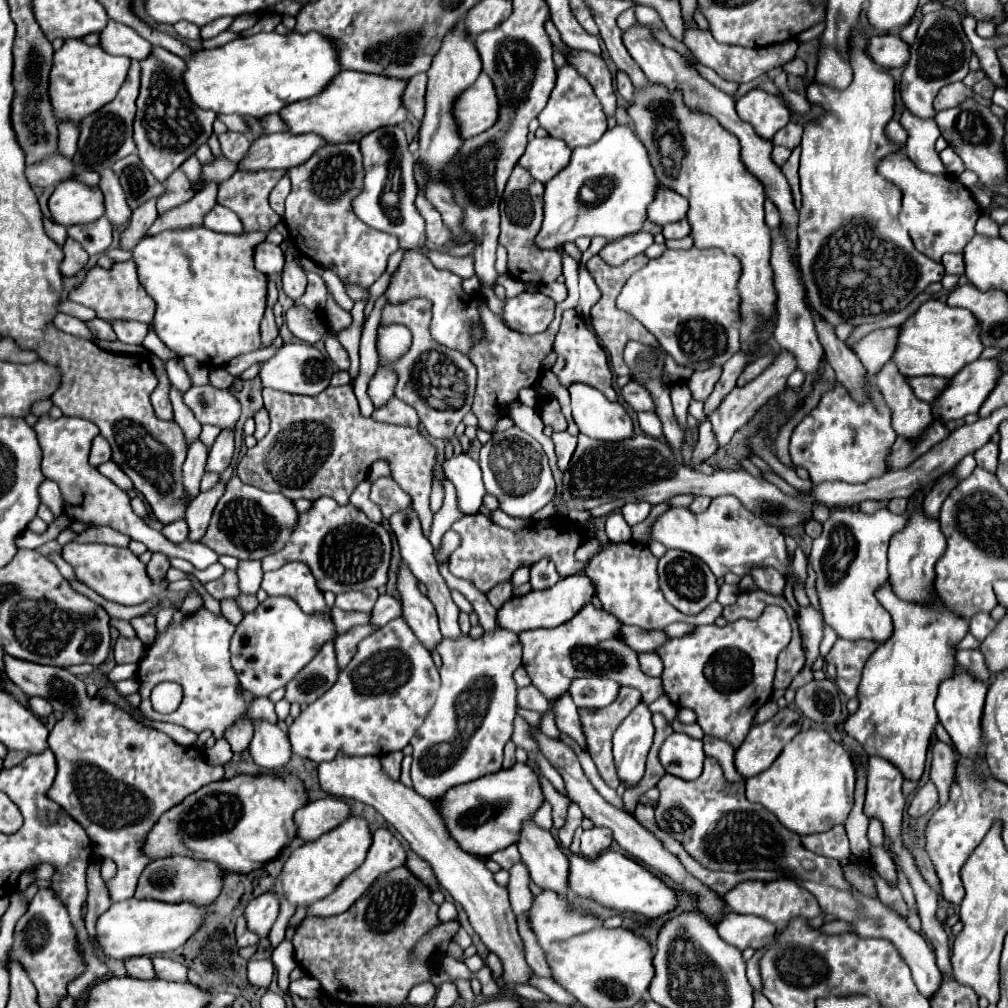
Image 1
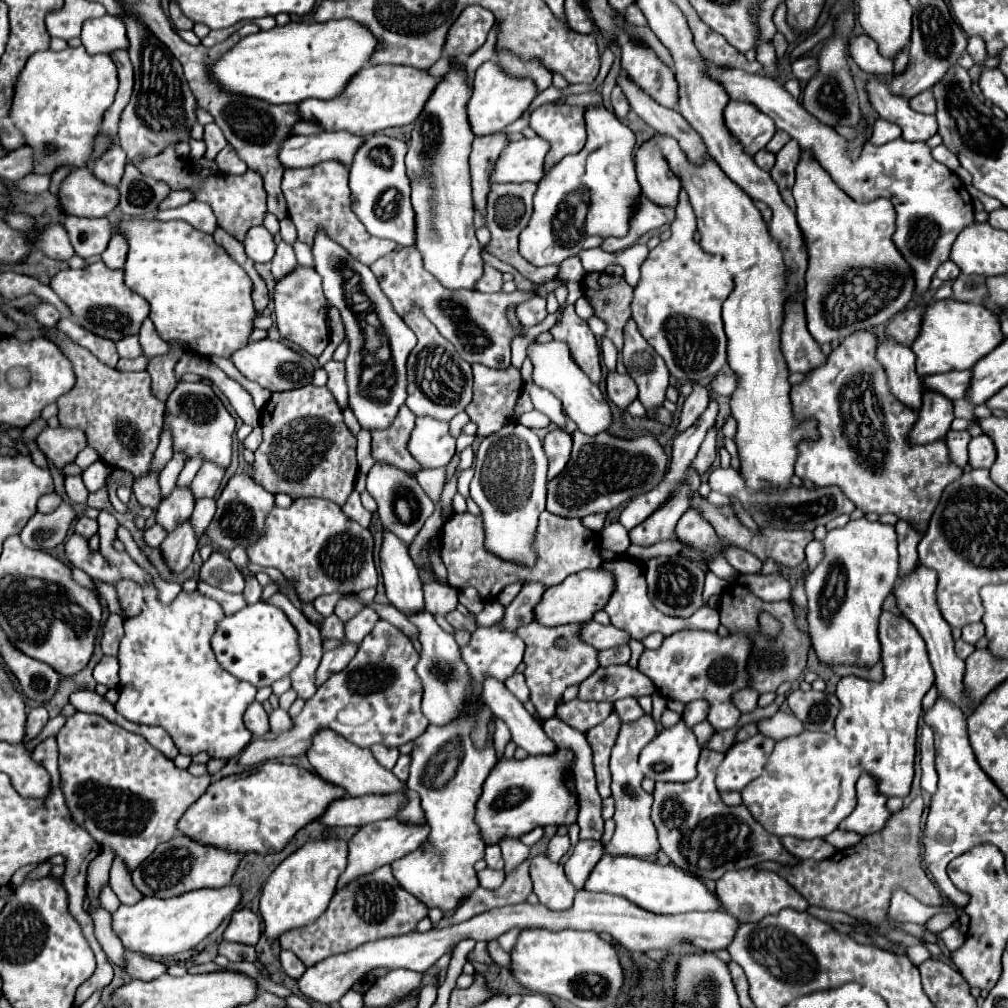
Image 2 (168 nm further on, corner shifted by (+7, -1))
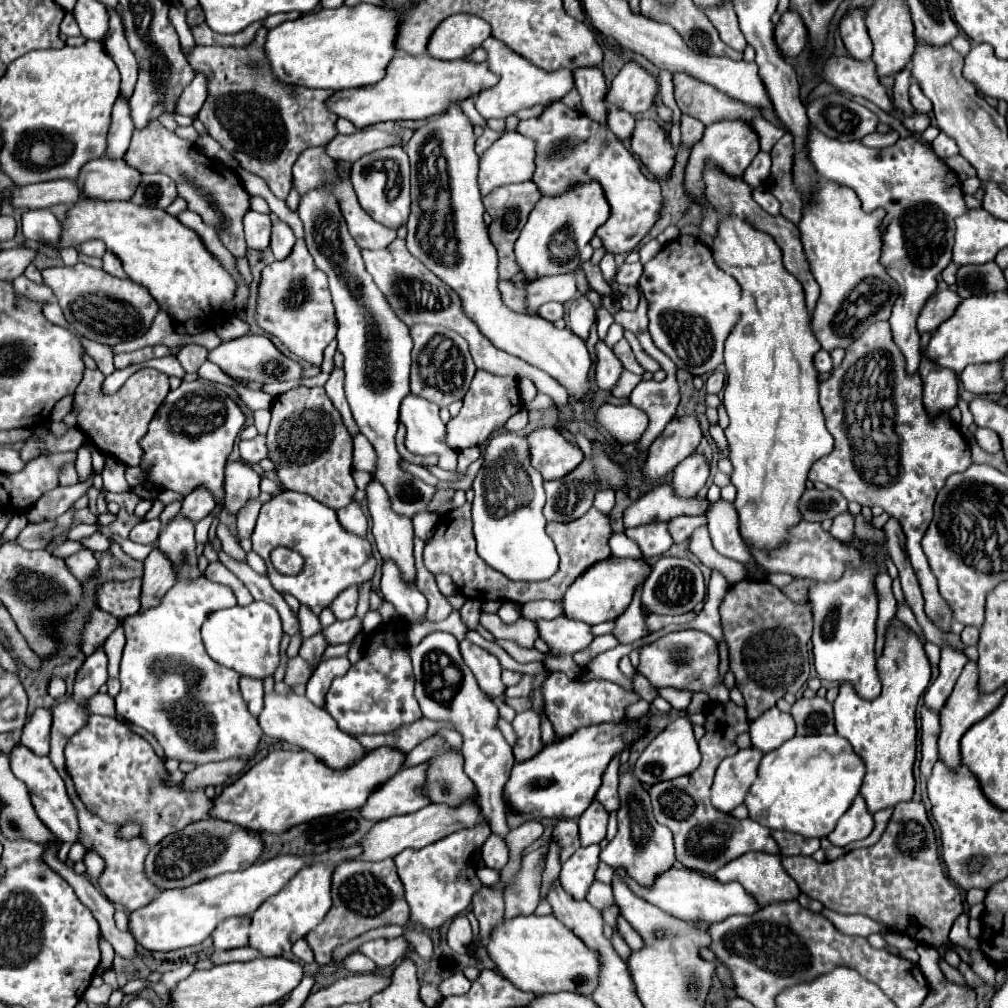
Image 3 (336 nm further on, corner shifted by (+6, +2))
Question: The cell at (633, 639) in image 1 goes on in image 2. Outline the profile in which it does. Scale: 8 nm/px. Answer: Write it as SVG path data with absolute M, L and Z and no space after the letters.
M589 621L581 627L579 639L583 643L589 643L591 647L609 649L609 647L617 647L617 645L627 645L629 635L613 625L599 625L597 621Z

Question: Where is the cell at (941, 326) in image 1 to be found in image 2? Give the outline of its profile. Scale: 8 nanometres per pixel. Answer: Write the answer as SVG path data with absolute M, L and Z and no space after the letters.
M943 299L933 305L929 305L921 333L911 345L913 353L917 355L917 373L923 375L935 375L935 373L947 373L953 369L971 369L979 359L989 355L1001 341L1001 323L993 311L989 311L981 303L961 303L955 299Z

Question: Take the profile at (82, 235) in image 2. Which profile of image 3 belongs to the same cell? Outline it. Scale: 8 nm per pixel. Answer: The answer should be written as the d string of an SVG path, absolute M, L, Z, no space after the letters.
M86 240L86 242L80 244L80 250L86 256L98 256L98 258L102 258L104 252L106 252L106 244L102 240Z

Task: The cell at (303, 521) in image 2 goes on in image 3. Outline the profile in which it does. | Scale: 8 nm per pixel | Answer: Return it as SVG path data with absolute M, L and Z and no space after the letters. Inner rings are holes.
M284 490L262 504L256 528L252 532L252 550L264 558L268 578L274 588L278 588L278 592L290 592L300 600L300 604L310 606L314 614L320 614L322 608L332 604L342 590L370 582L376 572L376 558L372 556L368 538L346 532L338 522L336 510L302 492ZM280 546L290 548L304 558L304 570L300 574L284 576L272 566L270 552Z

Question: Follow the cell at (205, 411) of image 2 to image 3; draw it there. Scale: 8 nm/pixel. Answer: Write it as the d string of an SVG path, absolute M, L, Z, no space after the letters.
M182 380L182 384L176 390L168 392L164 404L150 422L146 438L142 438L142 450L144 450L142 466L148 468L152 464L152 468L148 468L146 480L156 488L168 488L180 494L188 494L196 486L206 486L208 490L212 490L216 502L219 503L222 500L222 486L224 486L224 466L232 452L234 440L242 428L244 428L244 414L236 406L236 402L228 398L228 394L224 394L206 380L194 380L194 382Z

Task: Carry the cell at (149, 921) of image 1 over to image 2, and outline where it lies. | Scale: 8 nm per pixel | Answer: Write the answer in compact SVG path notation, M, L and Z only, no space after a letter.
M225 885L219 889L197 889L169 899L143 897L139 903L121 905L113 913L113 929L123 941L123 945L131 951L149 957L175 955L197 947L207 935L211 935L223 923L225 917L235 913L241 903L241 895L241 887Z

